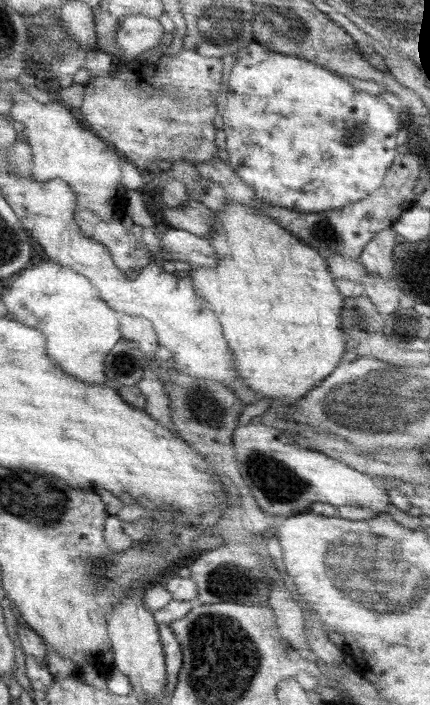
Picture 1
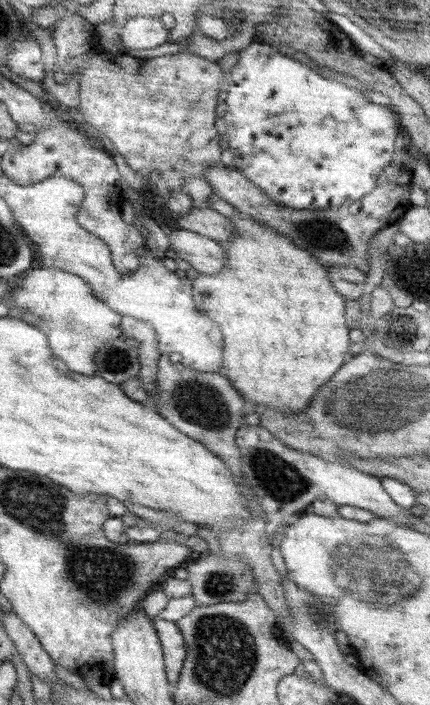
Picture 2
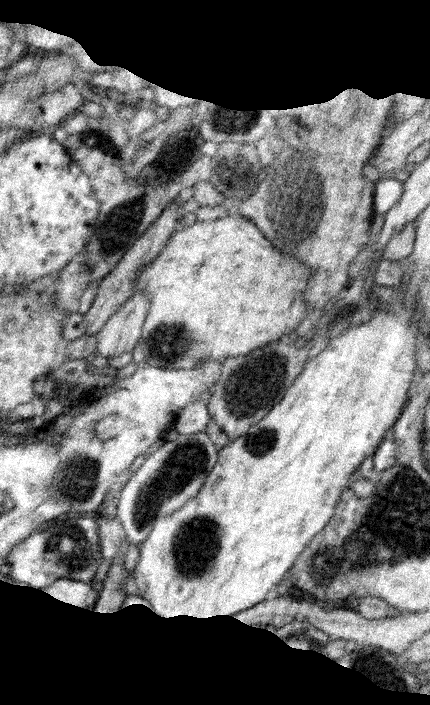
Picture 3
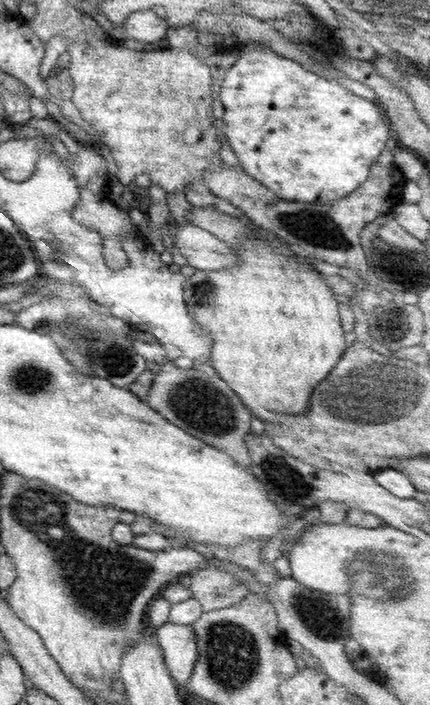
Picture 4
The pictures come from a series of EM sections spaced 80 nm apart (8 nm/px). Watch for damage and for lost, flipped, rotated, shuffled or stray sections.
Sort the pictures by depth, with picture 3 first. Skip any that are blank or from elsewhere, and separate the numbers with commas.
3, 4, 2, 1

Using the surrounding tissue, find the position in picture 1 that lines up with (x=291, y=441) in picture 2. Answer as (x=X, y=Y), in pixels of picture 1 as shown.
(x=291, y=441)

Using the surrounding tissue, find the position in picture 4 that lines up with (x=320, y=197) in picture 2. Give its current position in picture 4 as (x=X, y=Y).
(x=313, y=191)

